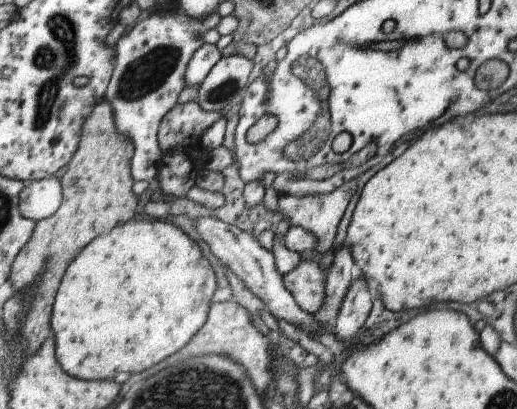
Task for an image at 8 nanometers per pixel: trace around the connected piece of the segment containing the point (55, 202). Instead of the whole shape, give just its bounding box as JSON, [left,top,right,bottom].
[19,176,62,223]

